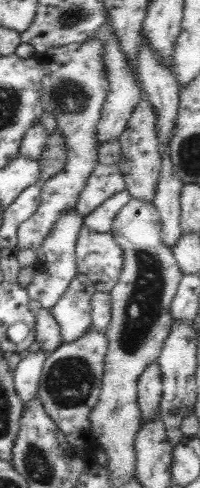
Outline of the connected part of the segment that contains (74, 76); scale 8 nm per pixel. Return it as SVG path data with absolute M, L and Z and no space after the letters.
M87 40L83 43L50 47L42 54L36 54L43 75L41 78L41 101L45 112L51 112L63 134L67 149L66 162L62 171L49 179L40 181L41 195L39 207L27 221L23 221L17 231L17 249L37 249L49 236L55 222L76 206L78 197L86 181L98 163L98 123L101 117L103 102L109 94L109 83L106 76L104 49L101 40Z

